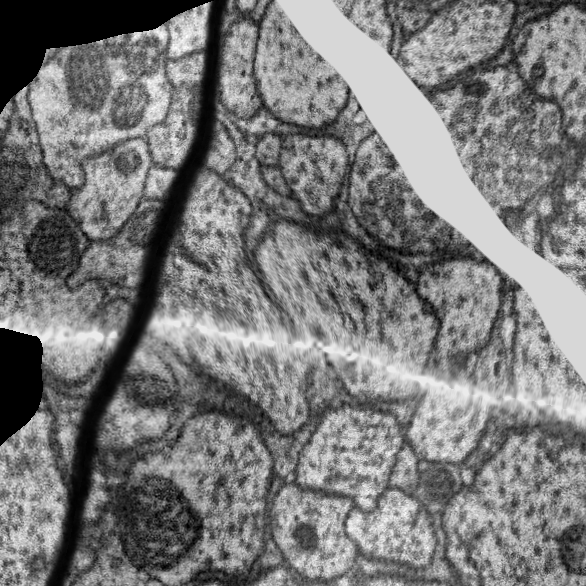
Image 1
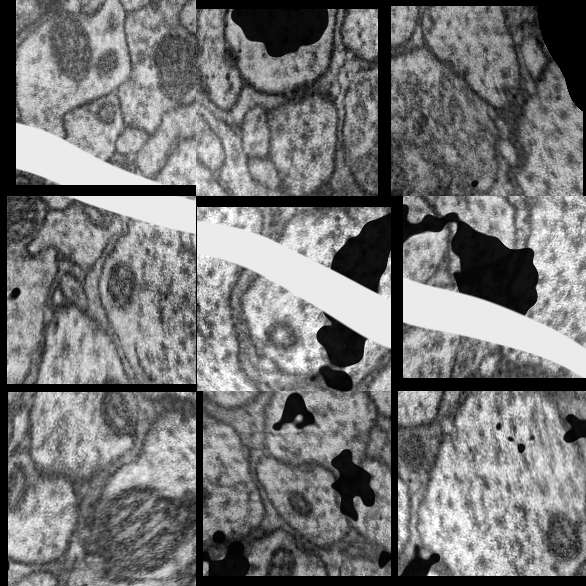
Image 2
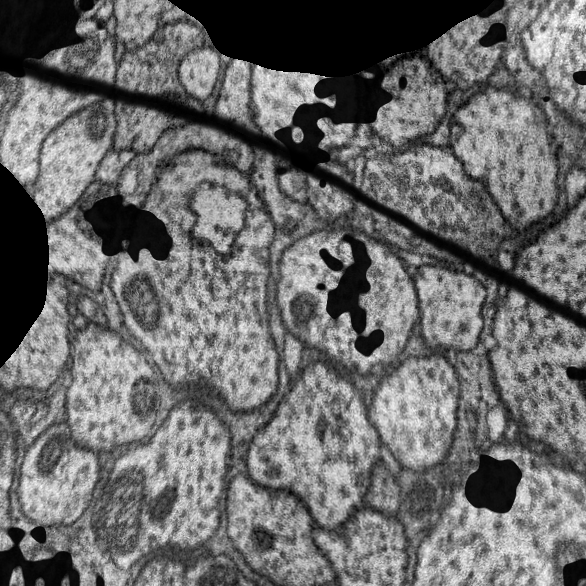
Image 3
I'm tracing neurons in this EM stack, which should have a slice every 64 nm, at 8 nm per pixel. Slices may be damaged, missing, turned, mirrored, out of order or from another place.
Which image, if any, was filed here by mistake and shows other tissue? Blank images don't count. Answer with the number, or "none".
none

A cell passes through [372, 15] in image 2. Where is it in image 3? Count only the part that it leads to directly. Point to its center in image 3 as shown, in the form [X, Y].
[409, 101]

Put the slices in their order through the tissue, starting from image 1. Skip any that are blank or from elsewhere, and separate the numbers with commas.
1, 2, 3

